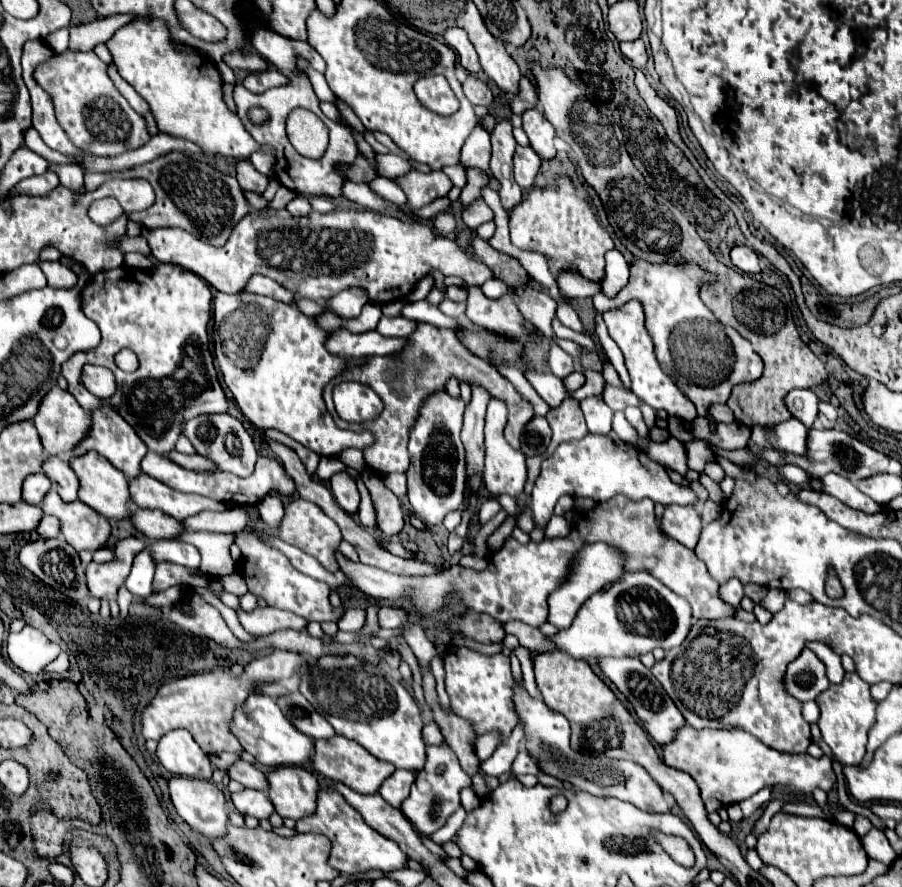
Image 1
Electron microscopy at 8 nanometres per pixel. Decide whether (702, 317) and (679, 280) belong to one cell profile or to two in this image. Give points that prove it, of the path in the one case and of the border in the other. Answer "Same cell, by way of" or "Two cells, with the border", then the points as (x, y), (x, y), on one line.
Same cell, by way of (690, 295)

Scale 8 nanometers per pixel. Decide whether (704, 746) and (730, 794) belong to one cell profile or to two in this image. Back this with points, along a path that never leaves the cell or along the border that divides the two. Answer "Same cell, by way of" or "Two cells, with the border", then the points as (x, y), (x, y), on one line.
Same cell, by way of (718, 770)

